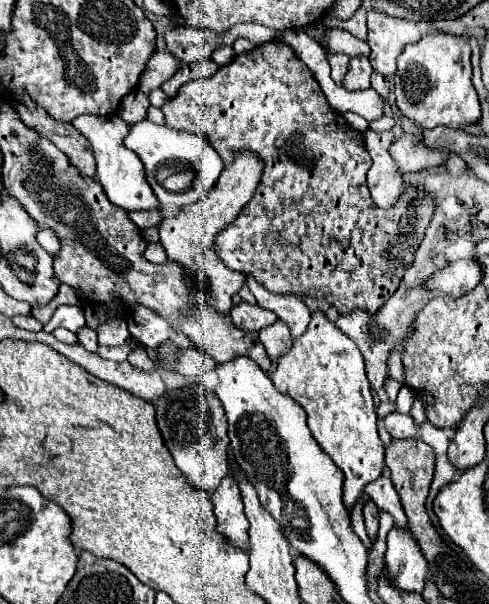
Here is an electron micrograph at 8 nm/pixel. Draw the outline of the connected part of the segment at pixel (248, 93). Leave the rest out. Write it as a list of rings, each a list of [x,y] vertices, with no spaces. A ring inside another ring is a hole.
[[[270,41],[258,45],[250,53],[236,55],[232,63],[220,67],[212,77],[184,83],[176,97],[162,105],[162,113],[168,127],[206,135],[224,165],[230,165],[240,151],[258,153],[264,163],[254,197],[242,207],[240,217],[214,239],[214,251],[226,267],[252,275],[276,295],[326,299],[340,313],[350,313],[356,307],[376,313],[398,289],[432,219],[434,205],[428,203],[432,199],[424,191],[406,185],[406,191],[392,209],[374,207],[366,187],[366,171],[372,161],[364,149],[362,133],[352,129],[342,113],[336,113],[326,103],[312,71],[296,57],[288,43]]]

